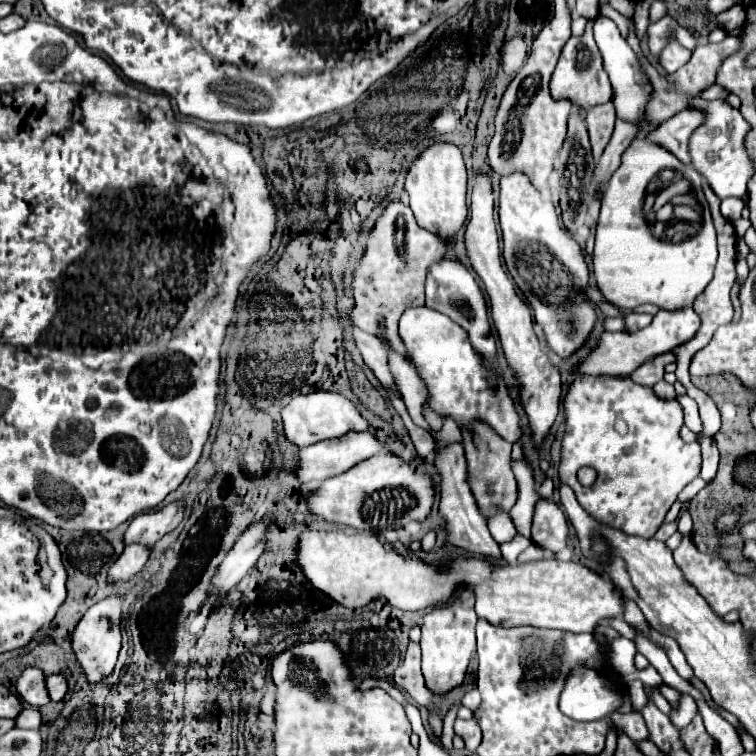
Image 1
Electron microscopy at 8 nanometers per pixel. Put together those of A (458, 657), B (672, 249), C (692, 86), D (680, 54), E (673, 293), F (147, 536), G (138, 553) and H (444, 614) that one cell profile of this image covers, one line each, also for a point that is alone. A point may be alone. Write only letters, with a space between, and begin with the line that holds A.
A H
B E
C
D
F
G

